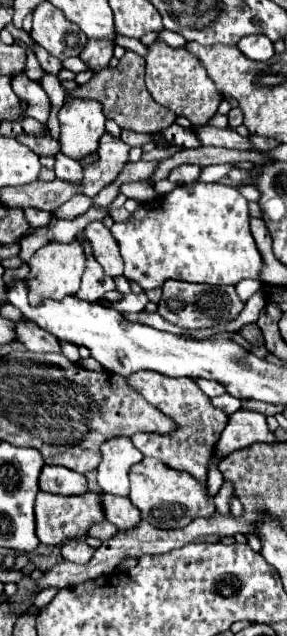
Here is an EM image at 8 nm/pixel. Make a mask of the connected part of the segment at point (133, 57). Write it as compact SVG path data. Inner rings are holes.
M127 51L125 57L119 61L119 65L115 69L105 67L101 71L97 71L89 83L67 91L67 97L77 97L77 99L93 99L99 101L103 107L103 115L111 121L115 121L121 129L129 129L129 131L139 131L139 133L161 133L163 129L167 129L169 125L175 123L177 115L173 111L169 111L167 107L159 105L153 101L153 97L149 95L149 91L145 89L145 59L139 57L133 51Z

